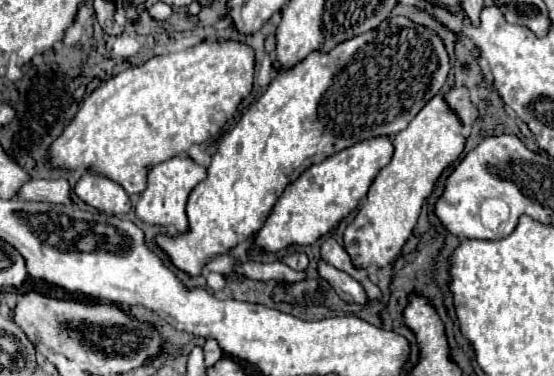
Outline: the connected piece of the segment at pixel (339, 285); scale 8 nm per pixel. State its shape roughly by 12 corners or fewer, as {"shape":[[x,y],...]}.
{"shape":[[318,262],[318,274],[342,300],[364,304],[366,292],[350,274]]}

